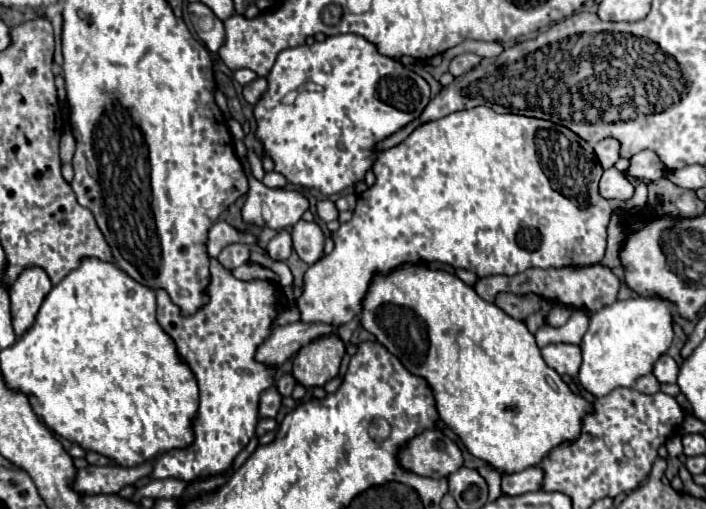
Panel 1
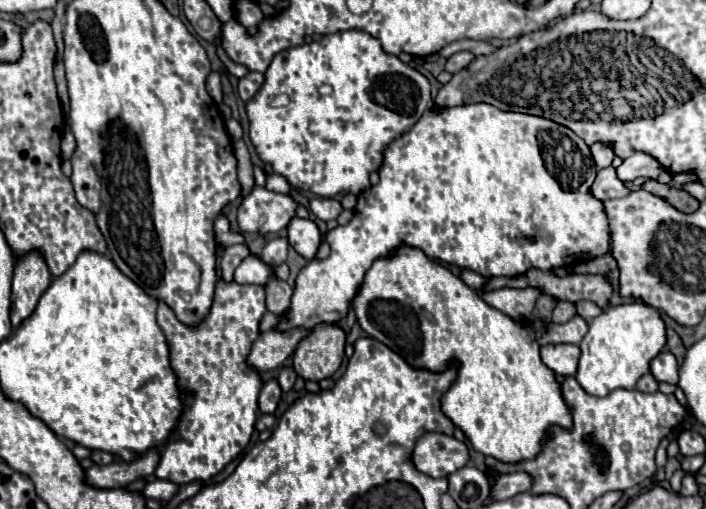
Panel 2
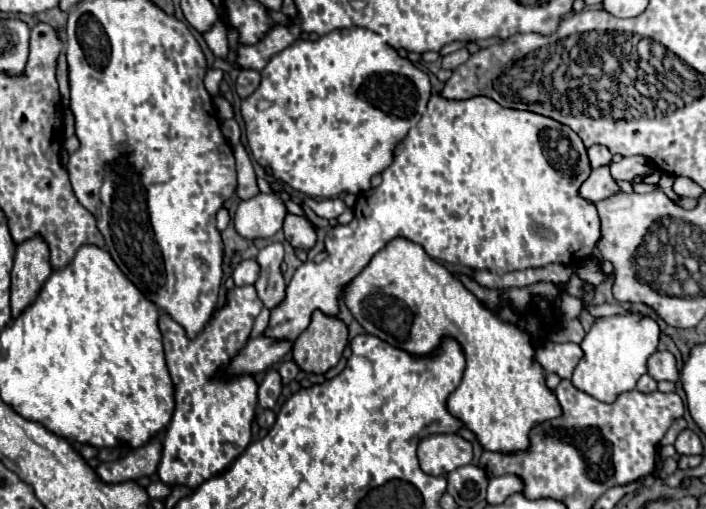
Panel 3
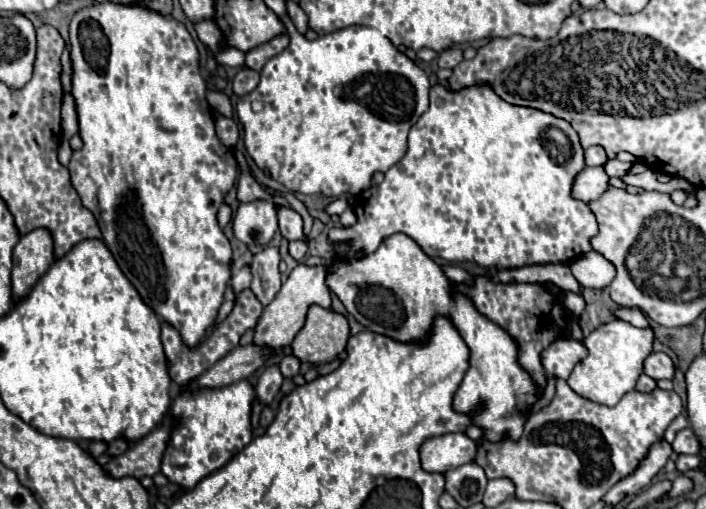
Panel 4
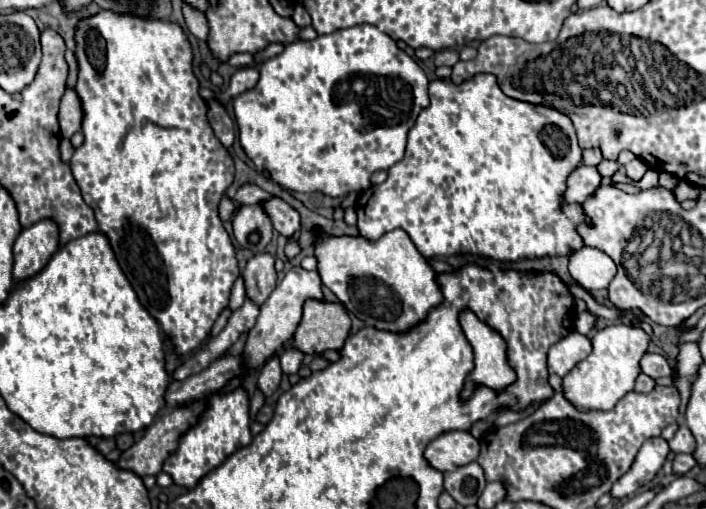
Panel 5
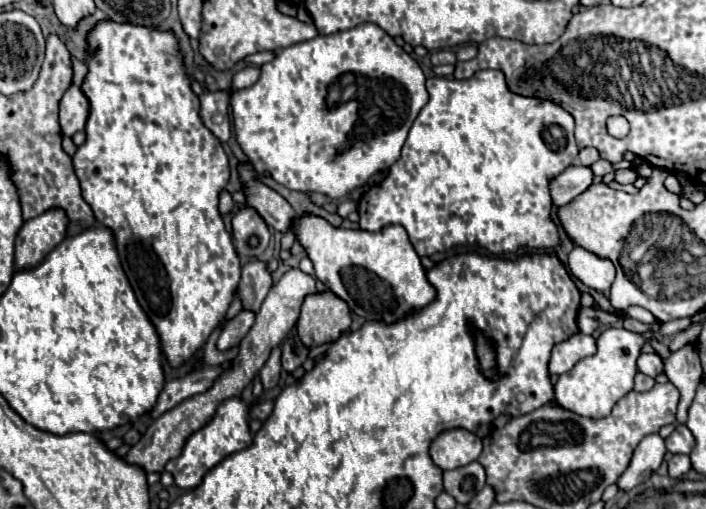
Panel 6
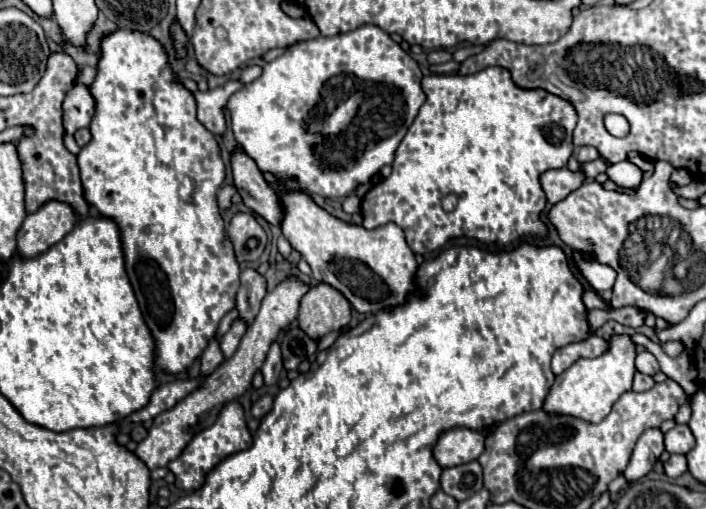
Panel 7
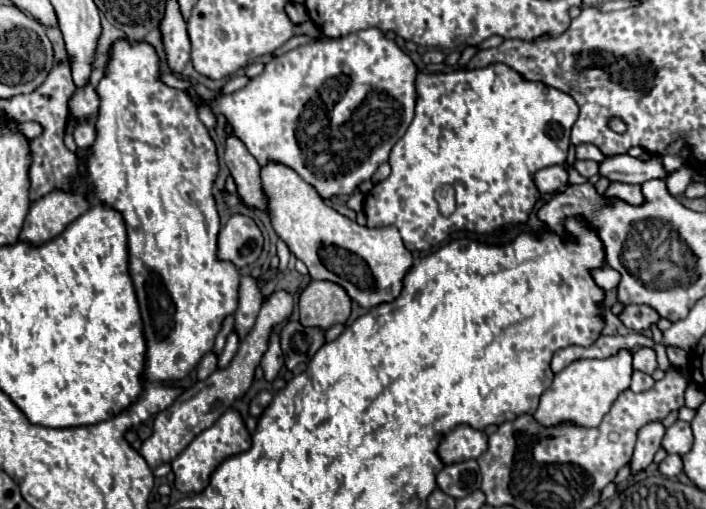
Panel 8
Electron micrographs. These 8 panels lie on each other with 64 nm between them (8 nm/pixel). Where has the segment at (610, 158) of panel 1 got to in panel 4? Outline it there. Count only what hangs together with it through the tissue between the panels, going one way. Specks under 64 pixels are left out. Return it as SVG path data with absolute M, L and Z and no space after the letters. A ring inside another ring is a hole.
M592 146L592 148L588 148L588 150L584 152L584 158L586 158L586 166L604 166L604 162L608 160L602 146Z

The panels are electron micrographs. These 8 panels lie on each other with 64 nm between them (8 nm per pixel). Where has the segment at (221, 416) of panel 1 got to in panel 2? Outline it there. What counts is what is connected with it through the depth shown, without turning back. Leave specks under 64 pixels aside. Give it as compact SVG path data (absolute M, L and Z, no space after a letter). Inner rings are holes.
M224 280L218 282L210 314L198 328L184 326L164 302L158 304L158 326L170 348L170 366L178 378L184 406L154 472L160 480L170 480L178 486L194 480L206 482L248 446L254 432L256 398L262 380L256 370L244 366L244 354L248 354L248 346L252 346L260 334L258 322L264 312L262 286L226 284Z

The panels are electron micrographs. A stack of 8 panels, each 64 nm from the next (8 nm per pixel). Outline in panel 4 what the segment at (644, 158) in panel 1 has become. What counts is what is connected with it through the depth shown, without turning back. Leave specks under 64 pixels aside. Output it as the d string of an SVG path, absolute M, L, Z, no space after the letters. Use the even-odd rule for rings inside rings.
M608 160L608 162L604 164L604 170L606 170L608 176L620 178L620 176L624 176L624 174L628 172L630 166L632 166L632 164L624 164L624 162L620 162L620 160Z

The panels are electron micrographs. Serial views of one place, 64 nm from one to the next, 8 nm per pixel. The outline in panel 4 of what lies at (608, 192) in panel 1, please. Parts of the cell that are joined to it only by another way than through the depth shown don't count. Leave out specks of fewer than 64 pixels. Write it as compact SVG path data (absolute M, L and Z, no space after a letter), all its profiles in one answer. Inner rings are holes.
M584 168L572 184L572 198L582 202L596 200L604 190L608 188L608 176L604 174L604 168Z

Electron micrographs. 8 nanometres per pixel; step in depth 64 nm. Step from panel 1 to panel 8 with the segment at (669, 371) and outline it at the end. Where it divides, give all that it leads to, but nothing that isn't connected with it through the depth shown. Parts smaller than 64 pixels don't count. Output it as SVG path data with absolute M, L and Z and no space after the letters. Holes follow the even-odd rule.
M642 346L638 348L634 354L632 354L632 366L634 370L640 370L644 374L652 374L658 366L656 366L656 352L648 346Z

